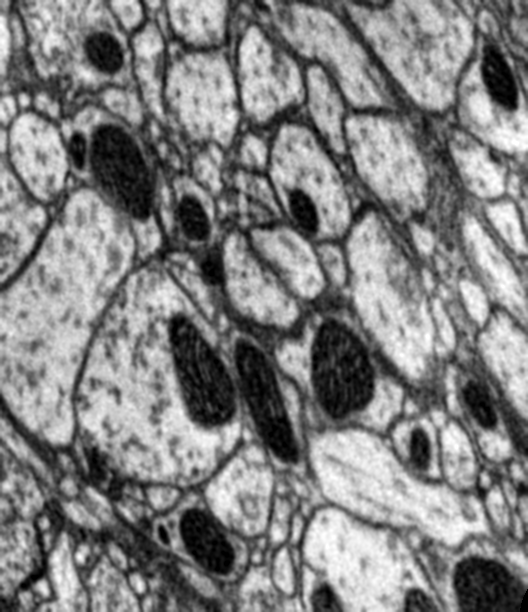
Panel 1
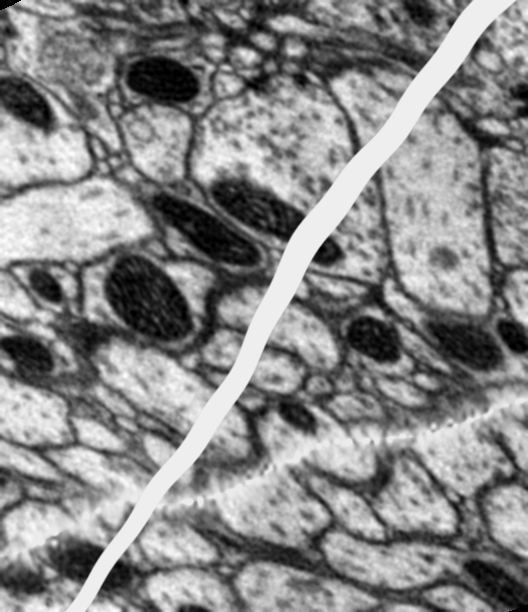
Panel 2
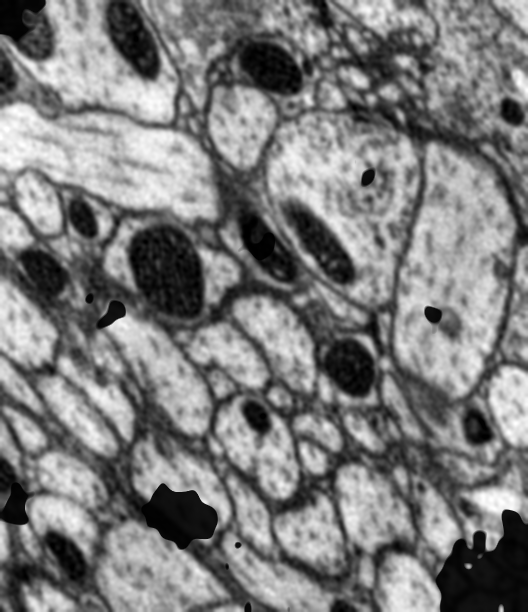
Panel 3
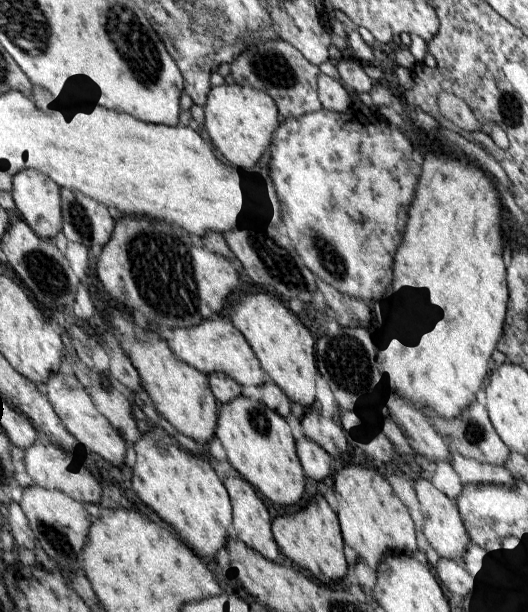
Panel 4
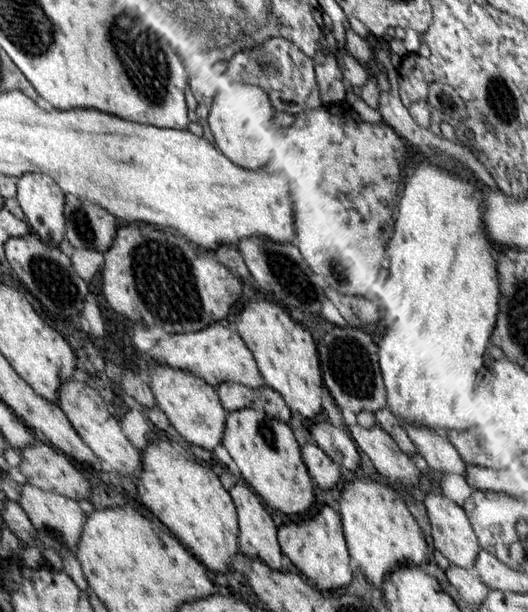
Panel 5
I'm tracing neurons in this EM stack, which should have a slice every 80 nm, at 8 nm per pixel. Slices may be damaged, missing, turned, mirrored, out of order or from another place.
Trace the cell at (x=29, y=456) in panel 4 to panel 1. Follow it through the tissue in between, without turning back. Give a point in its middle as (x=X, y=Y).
(x=482, y=171)

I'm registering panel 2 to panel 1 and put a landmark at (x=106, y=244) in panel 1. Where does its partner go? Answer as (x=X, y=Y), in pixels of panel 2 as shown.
(x=432, y=270)

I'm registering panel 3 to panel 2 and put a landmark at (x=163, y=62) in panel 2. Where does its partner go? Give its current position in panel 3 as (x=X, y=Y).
(x=275, y=49)

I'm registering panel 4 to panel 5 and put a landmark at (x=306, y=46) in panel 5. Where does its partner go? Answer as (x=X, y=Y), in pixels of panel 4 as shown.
(x=311, y=52)

